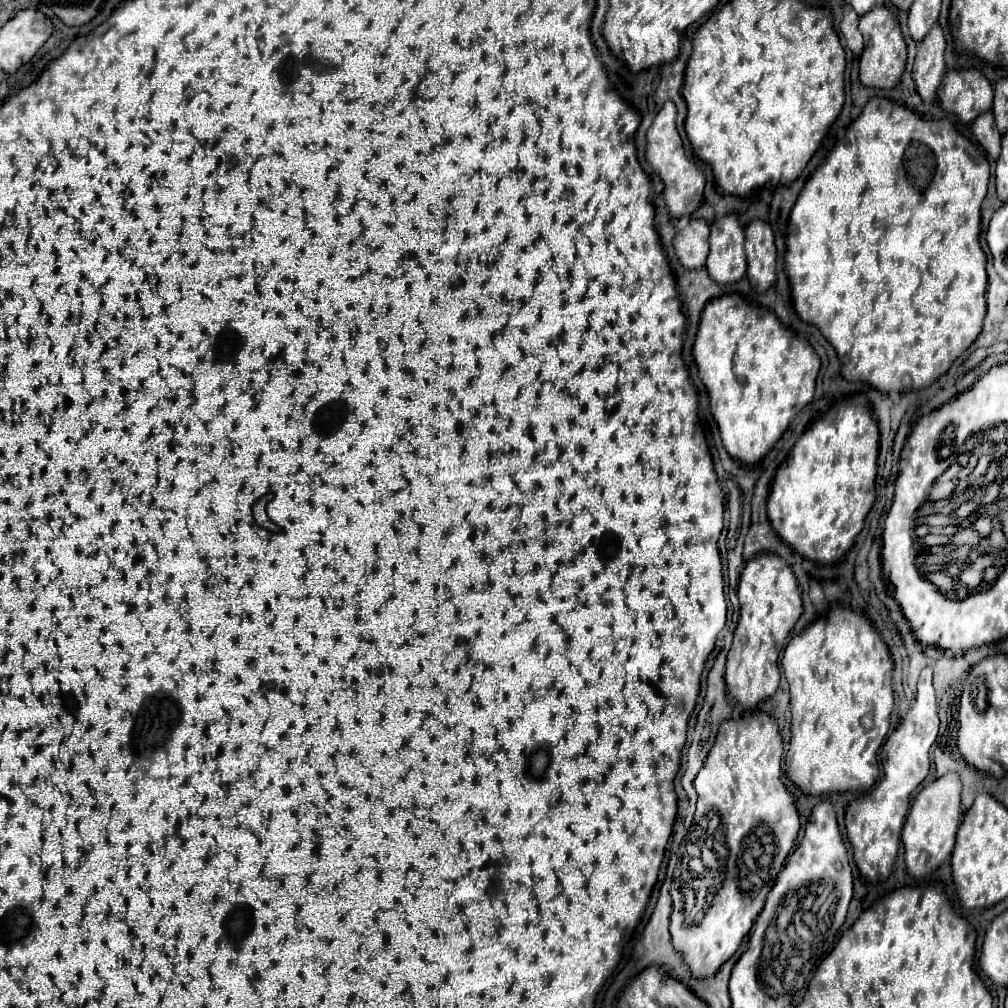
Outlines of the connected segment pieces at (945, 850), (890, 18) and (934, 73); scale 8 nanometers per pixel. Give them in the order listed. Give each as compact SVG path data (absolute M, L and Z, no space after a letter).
M951 771L923 787L915 801L911 803L907 821L903 825L903 847L905 847L905 865L911 877L925 877L933 873L953 851L955 833L961 825L961 779L959 773Z
M885 5L873 7L869 13L861 17L861 33L865 39L865 49L859 59L861 73L859 79L867 87L879 87L879 89L893 89L897 81L901 79L905 71L905 61L907 61L907 43L901 33L901 25L891 9Z
M935 23L917 49L917 59L913 65L913 81L917 93L927 103L935 99L937 85L941 83L941 77L945 73L945 59L943 59L945 47L947 47L945 31L939 23Z

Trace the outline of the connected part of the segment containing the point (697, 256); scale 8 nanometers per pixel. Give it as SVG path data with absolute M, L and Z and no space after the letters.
M691 219L673 239L677 257L687 269L701 269L709 253L709 223L705 219Z

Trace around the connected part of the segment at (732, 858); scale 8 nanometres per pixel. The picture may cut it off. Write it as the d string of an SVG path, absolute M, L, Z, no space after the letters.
M759 711L751 717L727 719L721 723L715 745L693 781L699 801L693 823L677 853L679 861L671 883L671 937L673 947L683 953L683 961L695 977L717 973L717 969L739 949L797 841L799 811L795 797L781 781L783 745L779 723L769 713Z

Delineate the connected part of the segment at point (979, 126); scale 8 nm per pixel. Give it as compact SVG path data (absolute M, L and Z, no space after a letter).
M991 111L981 113L981 115L971 123L971 129L973 129L973 135L977 137L979 145L981 145L993 159L997 159L997 157L999 157L999 151L1001 151L1001 133L997 131L993 113L991 113Z

